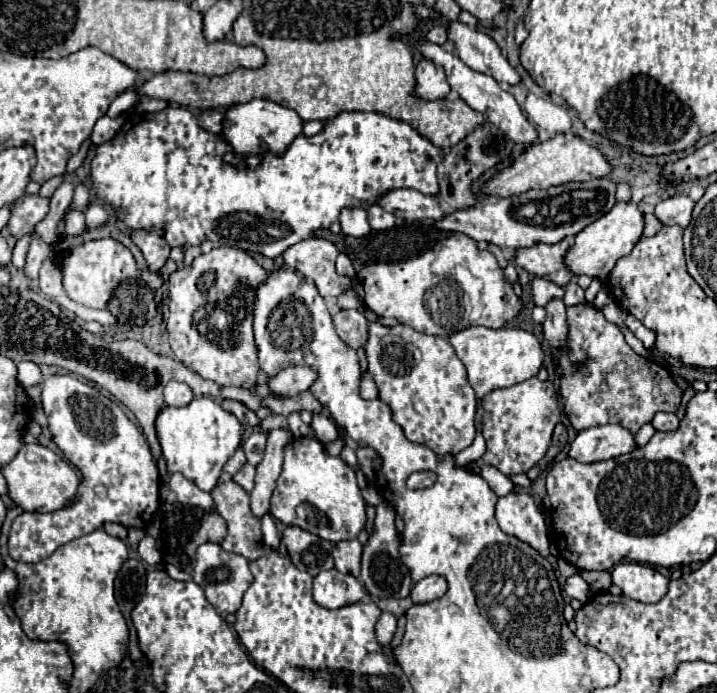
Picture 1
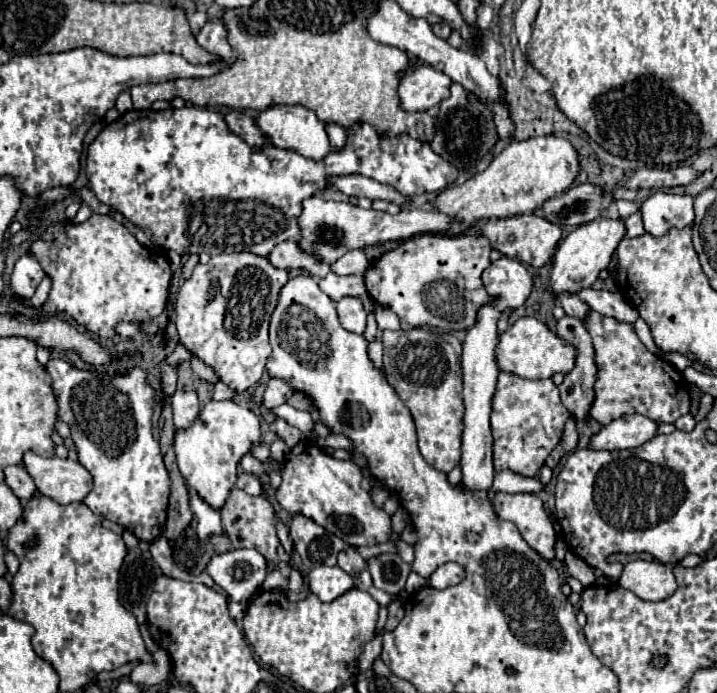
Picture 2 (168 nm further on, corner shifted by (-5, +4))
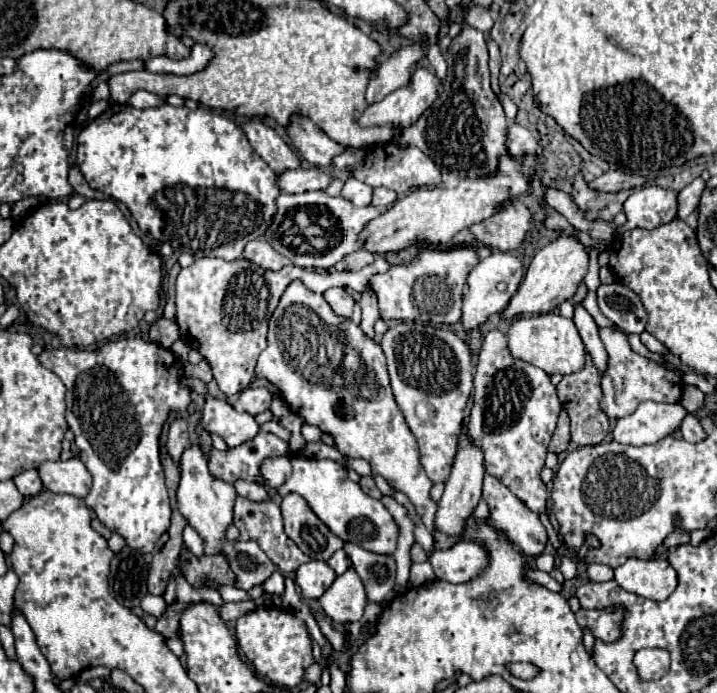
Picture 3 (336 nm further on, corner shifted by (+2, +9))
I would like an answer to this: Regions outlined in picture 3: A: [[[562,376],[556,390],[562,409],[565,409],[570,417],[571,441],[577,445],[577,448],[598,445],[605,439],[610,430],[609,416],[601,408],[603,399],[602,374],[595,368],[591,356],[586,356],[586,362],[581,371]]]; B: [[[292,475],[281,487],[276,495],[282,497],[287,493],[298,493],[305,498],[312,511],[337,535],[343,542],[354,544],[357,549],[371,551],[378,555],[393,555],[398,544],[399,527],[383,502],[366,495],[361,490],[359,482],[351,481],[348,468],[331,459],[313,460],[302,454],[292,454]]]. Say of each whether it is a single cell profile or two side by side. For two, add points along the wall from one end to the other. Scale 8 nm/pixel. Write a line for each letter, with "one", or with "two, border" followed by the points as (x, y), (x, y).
A: one
B: one

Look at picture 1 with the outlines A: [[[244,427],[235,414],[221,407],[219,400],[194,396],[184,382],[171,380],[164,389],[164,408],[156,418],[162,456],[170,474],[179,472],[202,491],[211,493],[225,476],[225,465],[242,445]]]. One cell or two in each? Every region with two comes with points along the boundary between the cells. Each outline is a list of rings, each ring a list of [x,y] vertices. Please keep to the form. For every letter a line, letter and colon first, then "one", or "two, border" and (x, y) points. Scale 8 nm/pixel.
A: two, border (196, 397), (184, 406), (171, 407), (166, 404), (164, 405)

